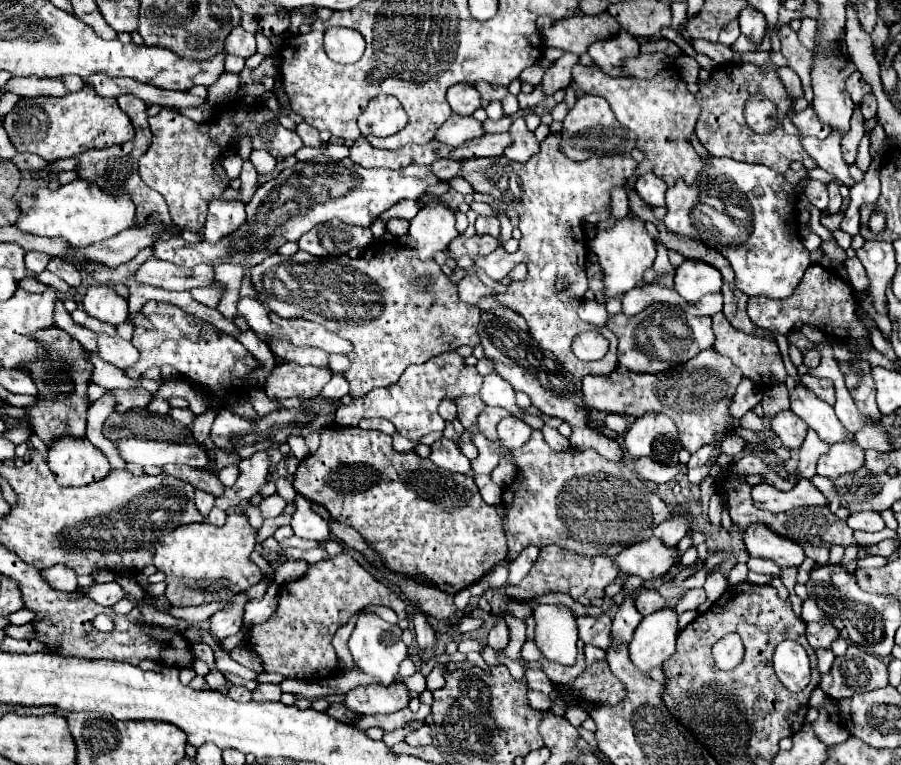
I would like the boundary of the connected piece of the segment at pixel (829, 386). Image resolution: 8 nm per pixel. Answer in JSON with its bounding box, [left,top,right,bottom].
[801,375,835,405]

